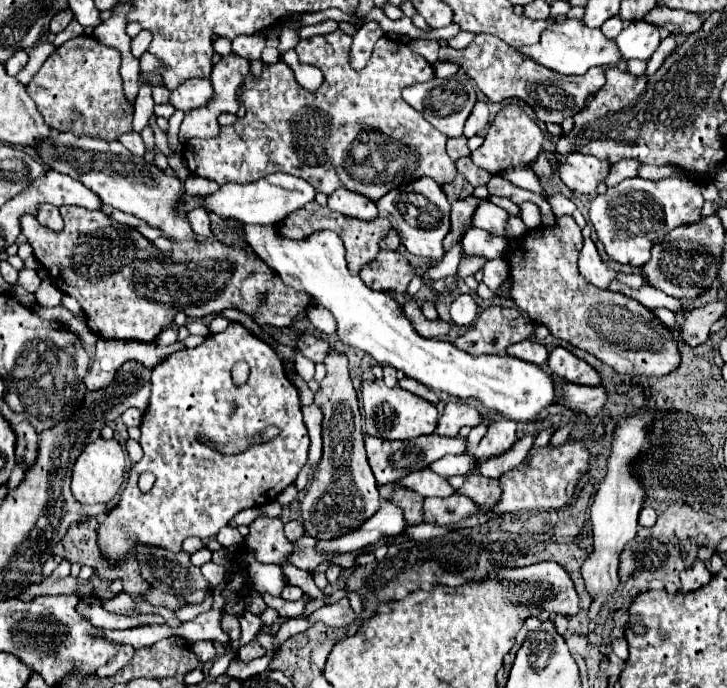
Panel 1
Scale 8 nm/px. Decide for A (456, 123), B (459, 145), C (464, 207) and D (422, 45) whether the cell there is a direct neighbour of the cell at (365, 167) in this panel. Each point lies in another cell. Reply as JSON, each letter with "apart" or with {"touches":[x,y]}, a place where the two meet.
{"A":{"touches":[419,111]},"B":{"touches":[446,151]},"C":"apart","D":{"touches":[420,55]}}

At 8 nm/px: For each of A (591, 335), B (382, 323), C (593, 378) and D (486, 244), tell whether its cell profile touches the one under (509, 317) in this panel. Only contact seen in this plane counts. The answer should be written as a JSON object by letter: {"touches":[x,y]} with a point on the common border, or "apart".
{"A":{"touches":[525,315]},"B":{"touches":[476,354]},"C":"apart","D":"apart"}

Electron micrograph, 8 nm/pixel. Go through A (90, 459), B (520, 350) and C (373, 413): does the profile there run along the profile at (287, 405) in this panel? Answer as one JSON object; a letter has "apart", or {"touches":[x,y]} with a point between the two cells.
{"A":{"touches":[119,493]},"B":"apart","C":"apart"}

